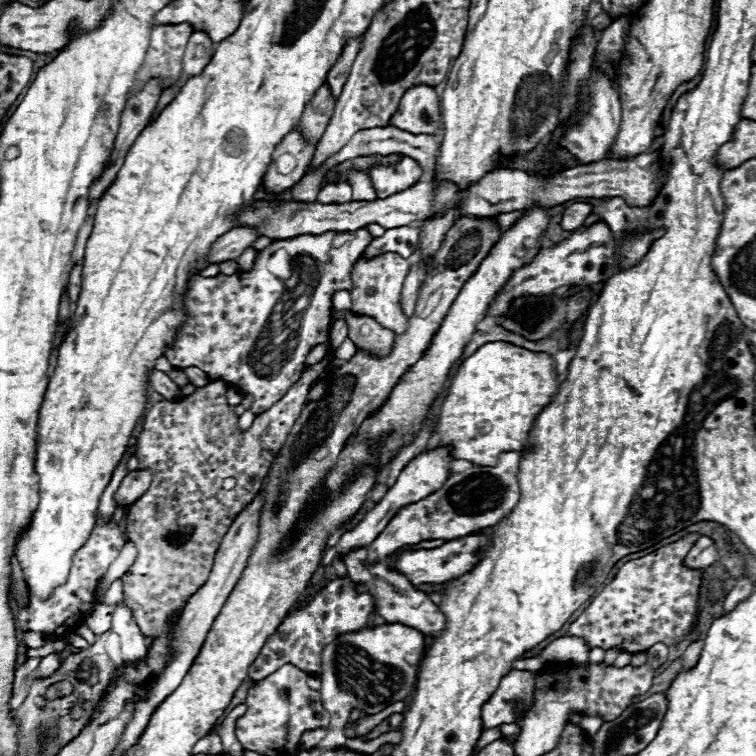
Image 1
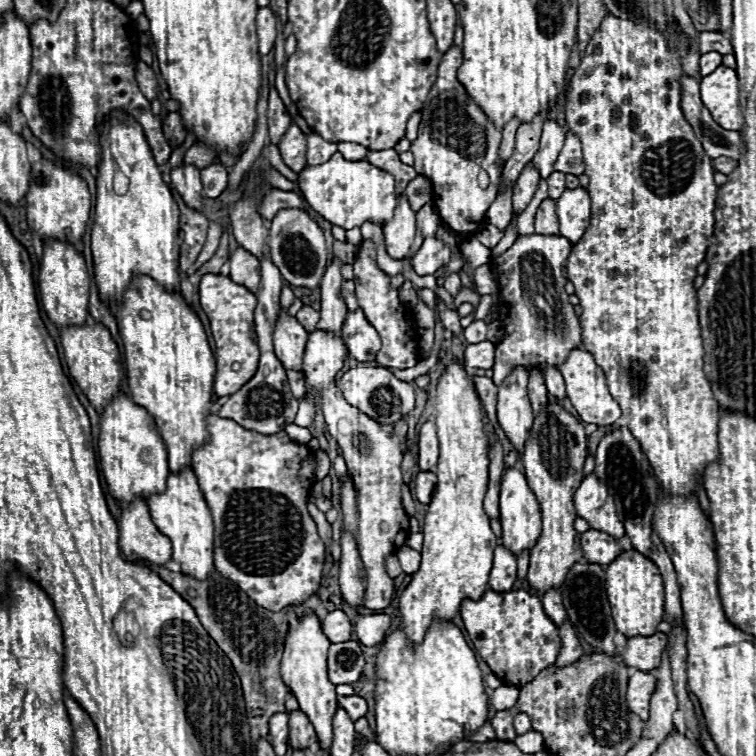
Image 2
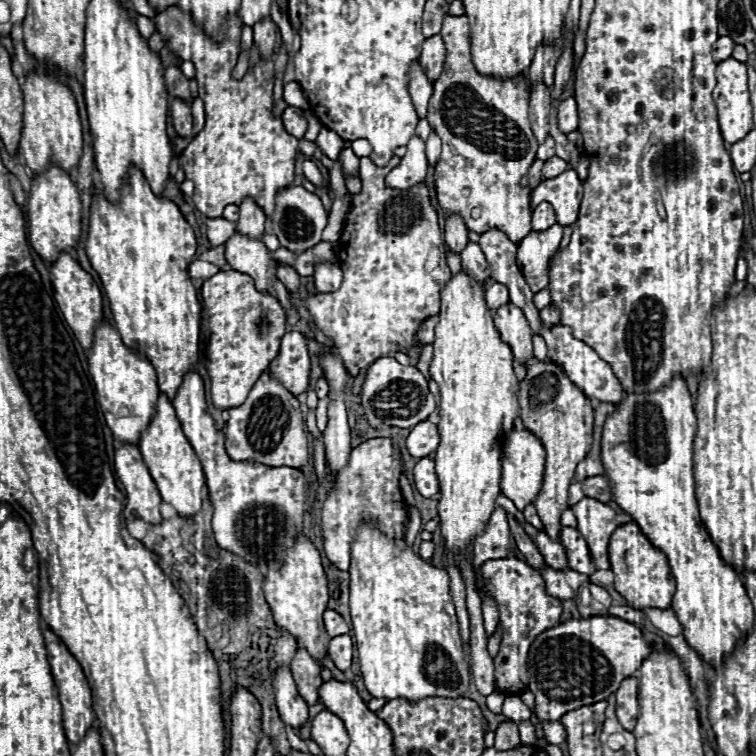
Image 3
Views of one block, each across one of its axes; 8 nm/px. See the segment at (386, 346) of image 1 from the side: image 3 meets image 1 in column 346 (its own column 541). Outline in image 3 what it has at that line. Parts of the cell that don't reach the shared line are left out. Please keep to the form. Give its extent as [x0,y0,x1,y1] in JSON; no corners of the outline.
[540,306,560,328]

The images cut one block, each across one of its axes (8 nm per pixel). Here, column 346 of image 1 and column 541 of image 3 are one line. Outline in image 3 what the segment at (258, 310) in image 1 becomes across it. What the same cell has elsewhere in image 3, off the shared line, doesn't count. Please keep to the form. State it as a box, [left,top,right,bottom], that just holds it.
[516,224,564,292]

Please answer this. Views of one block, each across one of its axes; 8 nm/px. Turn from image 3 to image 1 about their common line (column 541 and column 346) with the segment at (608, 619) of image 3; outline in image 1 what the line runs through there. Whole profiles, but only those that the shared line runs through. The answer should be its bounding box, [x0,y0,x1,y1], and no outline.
[318,622,426,750]

